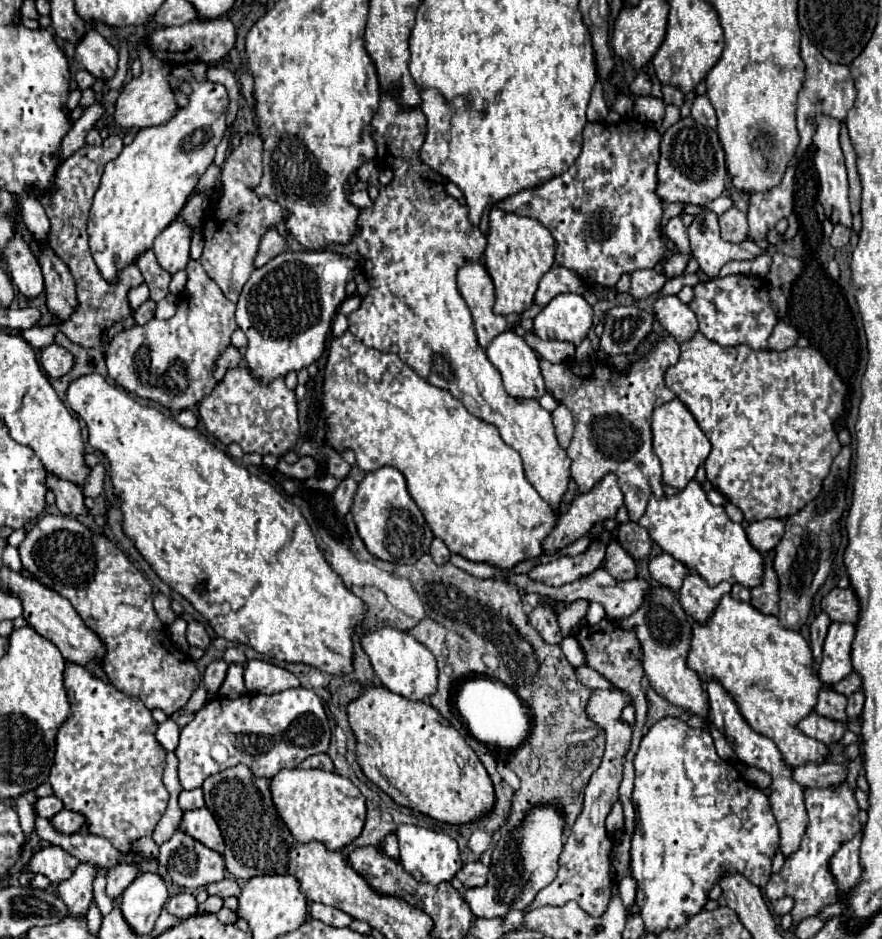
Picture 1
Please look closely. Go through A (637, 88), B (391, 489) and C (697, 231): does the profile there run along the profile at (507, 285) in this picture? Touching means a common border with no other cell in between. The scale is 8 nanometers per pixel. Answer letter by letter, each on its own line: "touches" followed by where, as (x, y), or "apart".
A: apart
B: apart
C: apart

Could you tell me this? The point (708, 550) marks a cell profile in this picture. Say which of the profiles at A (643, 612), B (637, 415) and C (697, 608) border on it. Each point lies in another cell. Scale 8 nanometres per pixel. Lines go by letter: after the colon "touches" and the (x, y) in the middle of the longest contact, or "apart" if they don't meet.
A: apart
B: touches (647, 503)
C: touches (708, 582)

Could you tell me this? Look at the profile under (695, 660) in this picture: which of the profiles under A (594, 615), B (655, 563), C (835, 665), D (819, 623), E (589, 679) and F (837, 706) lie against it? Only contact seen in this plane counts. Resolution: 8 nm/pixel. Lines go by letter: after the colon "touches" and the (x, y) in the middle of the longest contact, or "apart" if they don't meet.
A: apart
B: apart
C: touches (819, 679)
D: touches (812, 657)
E: apart
F: touches (817, 697)

